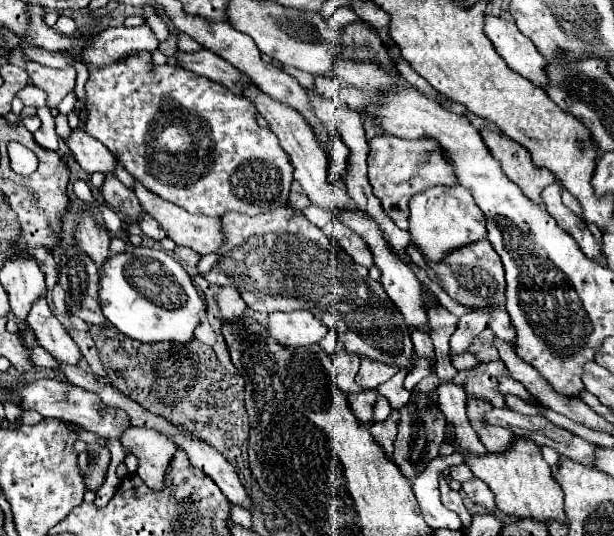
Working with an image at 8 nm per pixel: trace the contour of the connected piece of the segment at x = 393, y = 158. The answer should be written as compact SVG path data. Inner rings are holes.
M381 134L369 140L369 184L373 194L381 200L381 206L391 214L393 222L401 226L401 230L409 230L409 198L429 190L433 186L457 186L457 174L453 164L445 158L445 152L433 138L421 140L403 140L391 134Z

